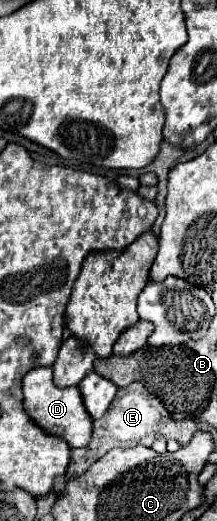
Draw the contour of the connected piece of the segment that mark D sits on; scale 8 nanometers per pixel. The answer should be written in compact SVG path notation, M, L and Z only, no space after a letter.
M36 367L22 379L24 389L24 411L26 415L46 433L62 437L68 441L70 447L86 447L92 437L92 419L84 409L80 391L76 387L60 389L52 381L50 367Z

